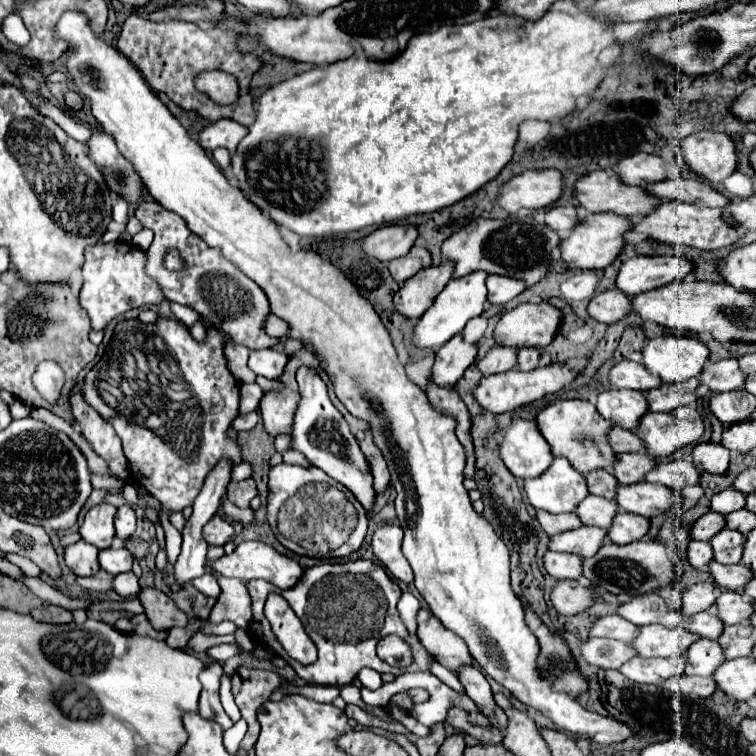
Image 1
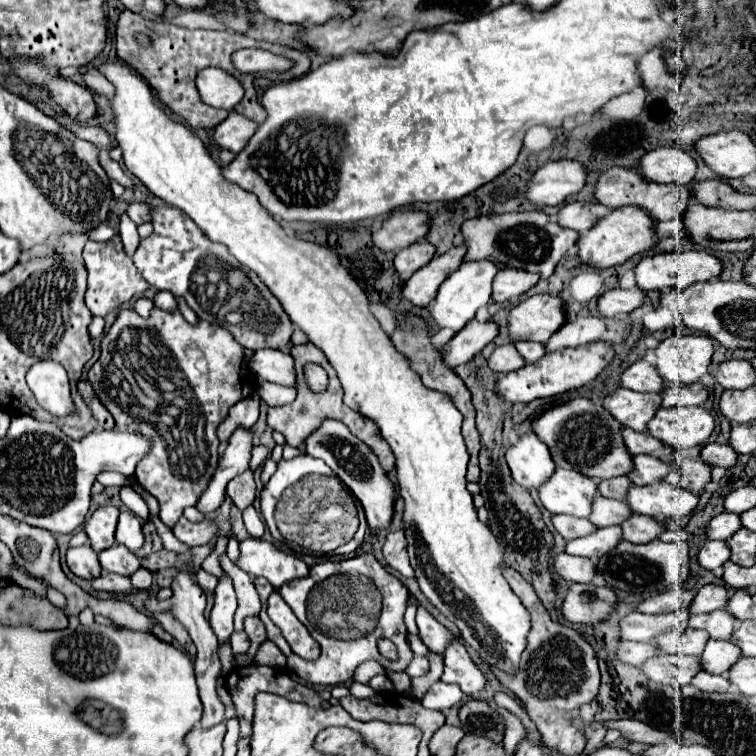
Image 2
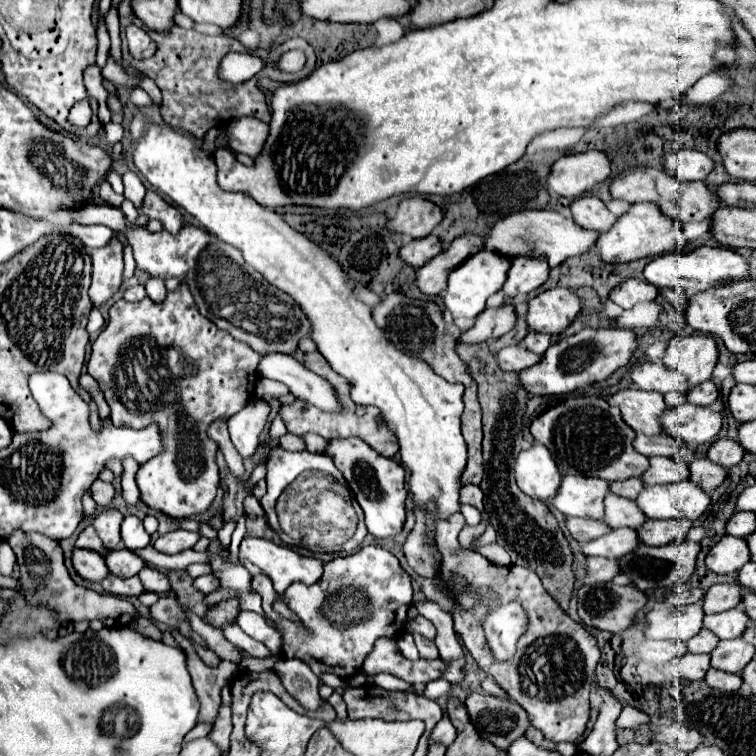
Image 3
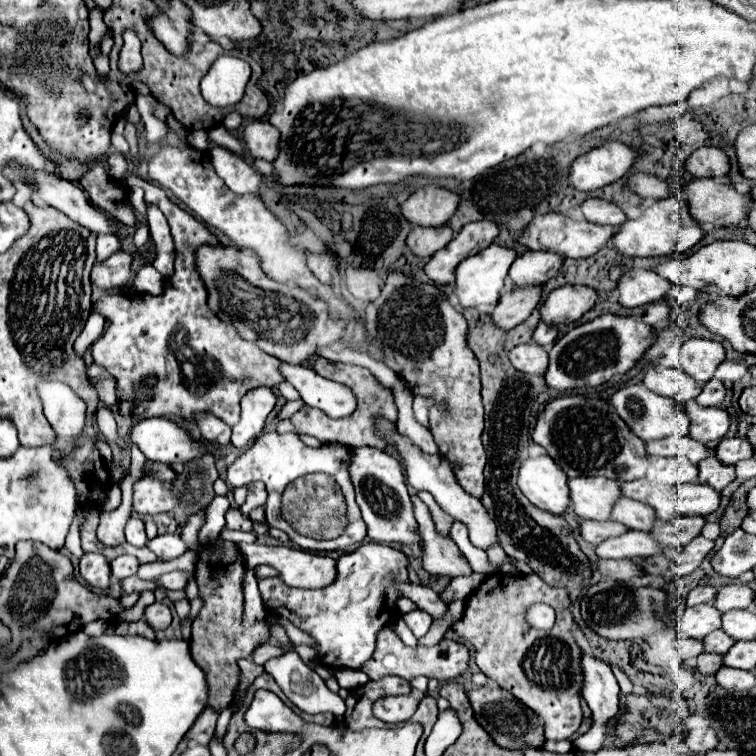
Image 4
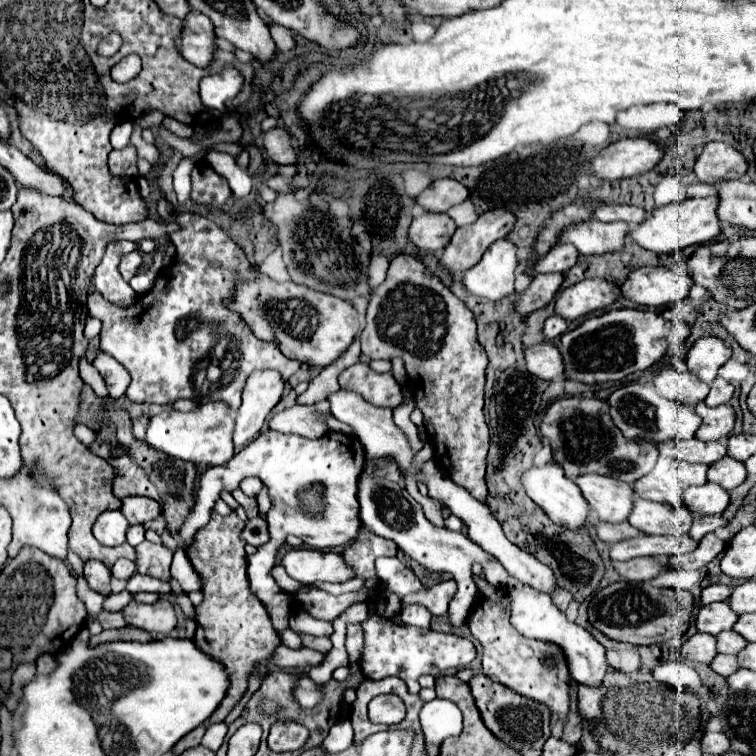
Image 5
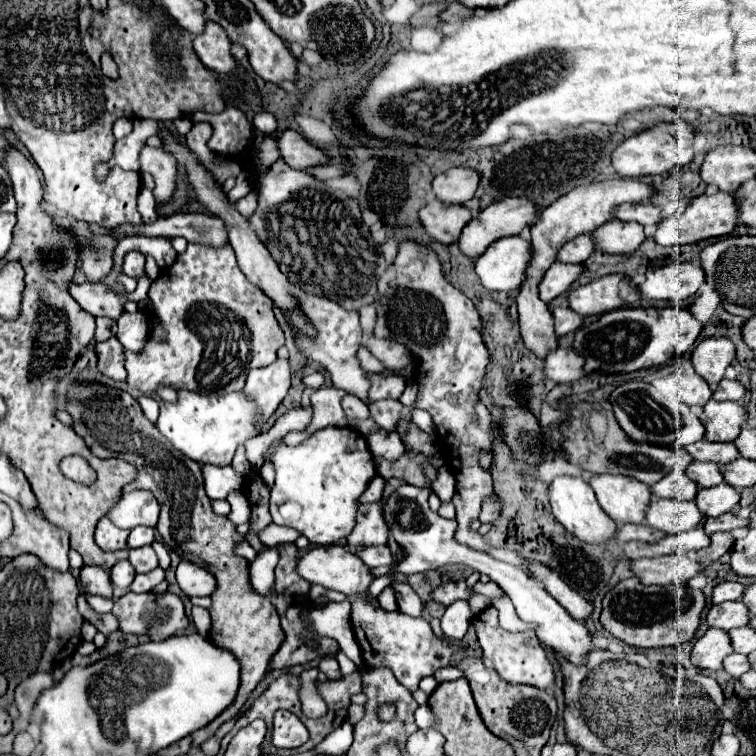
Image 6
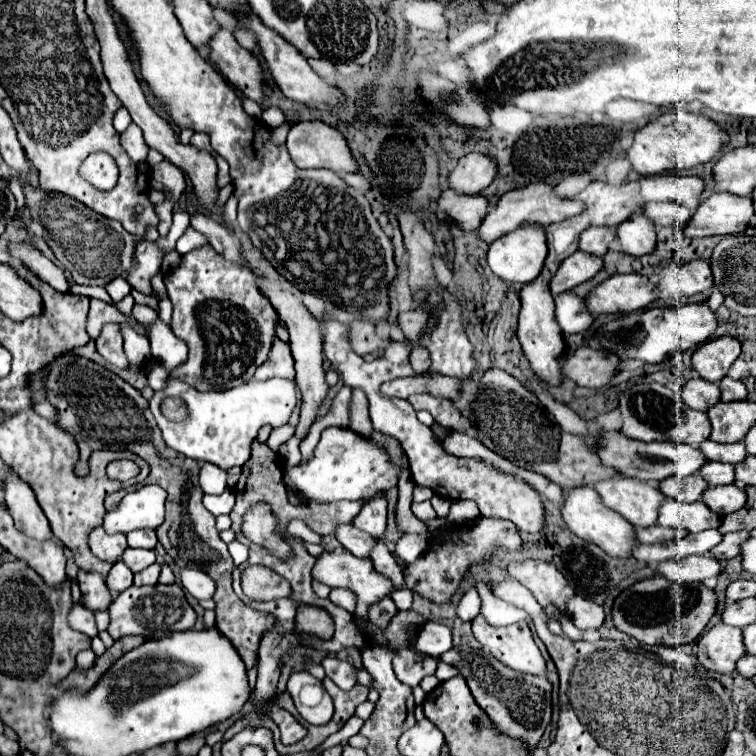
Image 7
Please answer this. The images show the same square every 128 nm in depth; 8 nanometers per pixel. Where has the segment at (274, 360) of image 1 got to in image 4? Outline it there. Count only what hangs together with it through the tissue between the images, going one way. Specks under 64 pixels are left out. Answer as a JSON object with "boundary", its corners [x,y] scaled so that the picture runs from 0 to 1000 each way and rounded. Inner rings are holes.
{"boundary":[[[376,479],[370,481],[370,495],[397,519],[397,526],[407,537],[423,540],[439,553],[455,553],[471,542],[471,526],[460,511],[444,508],[418,495],[413,487]]]}

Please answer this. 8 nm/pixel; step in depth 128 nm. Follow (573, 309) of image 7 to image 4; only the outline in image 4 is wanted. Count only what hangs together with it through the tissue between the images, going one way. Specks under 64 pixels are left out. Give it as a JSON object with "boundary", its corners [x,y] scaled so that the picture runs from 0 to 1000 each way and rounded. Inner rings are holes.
{"boundary":[[[714,426],[712,434],[706,437],[704,452],[714,455],[714,458],[728,458],[728,455],[733,455],[735,442],[738,442],[738,437],[735,437],[733,431],[725,431],[725,429],[717,429],[717,426]]]}

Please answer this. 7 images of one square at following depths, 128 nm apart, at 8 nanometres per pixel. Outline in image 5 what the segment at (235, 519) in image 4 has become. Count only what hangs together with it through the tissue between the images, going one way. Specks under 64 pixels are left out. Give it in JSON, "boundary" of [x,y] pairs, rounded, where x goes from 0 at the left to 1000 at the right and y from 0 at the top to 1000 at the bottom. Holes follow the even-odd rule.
{"boundary":[[[317,646],[310,648],[307,656],[325,672],[325,683],[328,683],[328,688],[333,688],[333,685],[341,683],[341,667],[339,667],[339,659],[328,659]]]}

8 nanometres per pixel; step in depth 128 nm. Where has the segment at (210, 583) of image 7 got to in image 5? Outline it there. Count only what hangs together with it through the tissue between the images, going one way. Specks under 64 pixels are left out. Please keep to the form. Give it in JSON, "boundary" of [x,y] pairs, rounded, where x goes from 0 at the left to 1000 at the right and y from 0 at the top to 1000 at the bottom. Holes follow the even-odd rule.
{"boundary":[[[233,728],[230,741],[228,741],[228,765],[235,767],[235,772],[241,775],[243,783],[257,783],[267,778],[267,767],[259,759],[259,754],[254,751],[249,735],[243,728]]]}

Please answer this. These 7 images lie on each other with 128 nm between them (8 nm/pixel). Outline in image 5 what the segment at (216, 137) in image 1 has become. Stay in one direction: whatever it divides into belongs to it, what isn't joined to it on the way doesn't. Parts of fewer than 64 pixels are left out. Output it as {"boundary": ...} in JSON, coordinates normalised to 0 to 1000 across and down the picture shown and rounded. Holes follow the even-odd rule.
{"boundary":[[[360,169],[349,175],[349,204],[362,217],[389,217],[392,201],[386,198],[384,180],[373,169]]]}

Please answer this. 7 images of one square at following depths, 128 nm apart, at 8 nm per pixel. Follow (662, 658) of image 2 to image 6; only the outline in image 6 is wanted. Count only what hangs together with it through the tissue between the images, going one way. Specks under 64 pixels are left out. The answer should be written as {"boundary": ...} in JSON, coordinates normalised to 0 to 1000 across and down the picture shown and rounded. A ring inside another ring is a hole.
{"boundary":[[[966,865],[958,870],[958,886],[968,894],[968,897],[979,897],[984,889],[992,886],[989,870],[984,865]]]}

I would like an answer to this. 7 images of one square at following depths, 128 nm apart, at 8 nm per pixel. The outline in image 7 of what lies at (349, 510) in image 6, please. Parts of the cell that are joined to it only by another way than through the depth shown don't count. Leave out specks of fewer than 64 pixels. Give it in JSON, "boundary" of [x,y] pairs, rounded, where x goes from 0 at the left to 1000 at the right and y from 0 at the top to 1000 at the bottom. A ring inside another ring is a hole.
{"boundary":[[[437,563],[426,569],[426,579],[407,611],[376,619],[376,643],[399,656],[405,667],[431,667],[442,661],[474,661],[503,653],[524,643],[526,622],[516,614],[513,601],[487,585],[463,566]]]}

